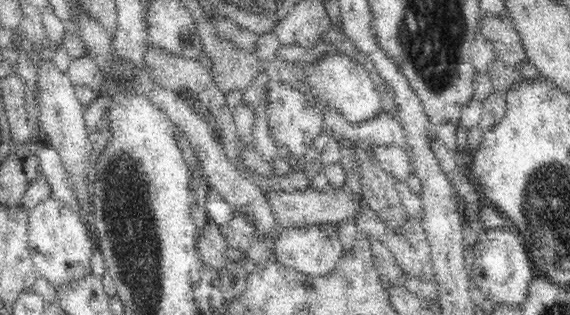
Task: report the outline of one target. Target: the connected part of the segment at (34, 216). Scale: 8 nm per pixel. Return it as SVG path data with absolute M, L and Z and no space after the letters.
M50 196L29 212L29 228L27 231L28 247L37 274L54 288L73 279L79 280L84 274L91 272L90 254L92 243L85 225L73 214L66 202Z

